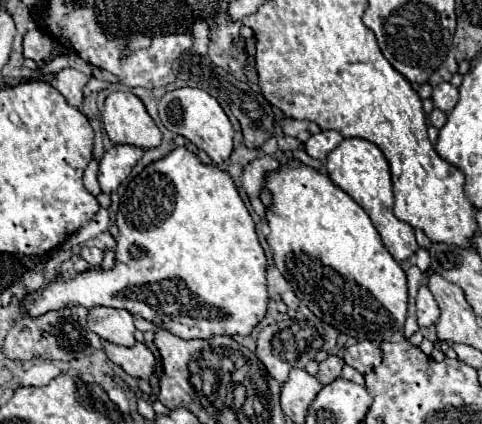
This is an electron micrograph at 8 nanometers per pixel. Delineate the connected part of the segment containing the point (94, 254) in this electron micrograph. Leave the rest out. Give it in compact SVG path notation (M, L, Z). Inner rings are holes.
M82 247L80 257L86 259L92 267L98 267L102 263L102 251L98 247Z

